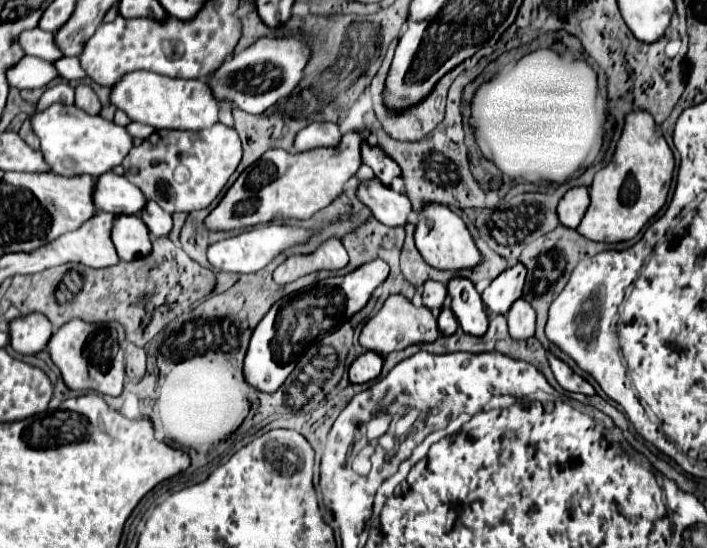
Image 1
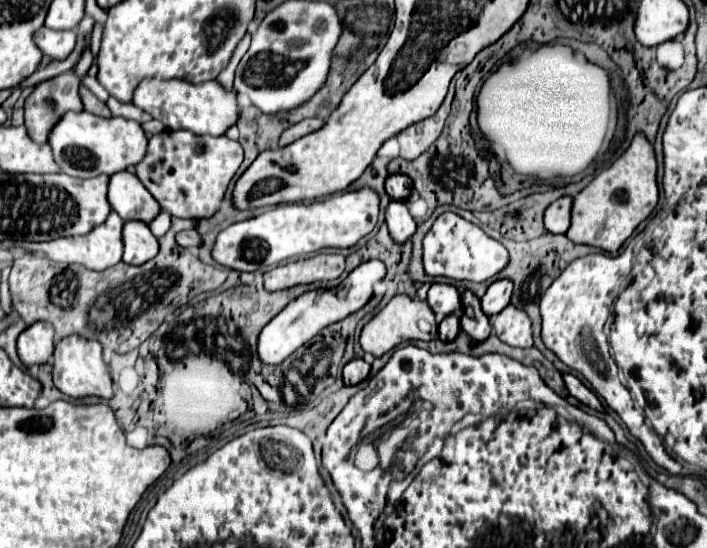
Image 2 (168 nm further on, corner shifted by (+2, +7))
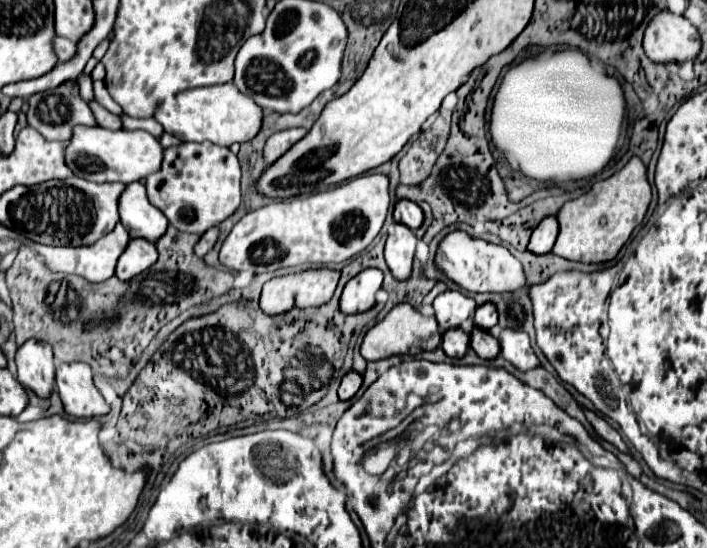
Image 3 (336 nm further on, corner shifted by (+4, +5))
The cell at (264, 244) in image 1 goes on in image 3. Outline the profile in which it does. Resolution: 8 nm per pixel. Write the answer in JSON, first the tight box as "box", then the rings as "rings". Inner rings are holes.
{"box":[219,175,389,273],"rings":[[[361,175],[323,193],[269,203],[261,209],[247,213],[239,223],[235,223],[235,227],[221,245],[219,261],[231,271],[251,269],[253,273],[267,273],[281,267],[295,267],[303,263],[313,263],[313,265],[341,263],[361,253],[377,237],[385,221],[387,209],[389,209],[389,179],[385,175]]]}

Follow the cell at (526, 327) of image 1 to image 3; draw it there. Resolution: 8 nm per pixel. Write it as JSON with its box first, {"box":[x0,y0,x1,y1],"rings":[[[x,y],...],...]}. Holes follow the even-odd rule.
{"box":[499,329,539,371],"rings":[[[501,329],[499,343],[501,343],[501,355],[507,361],[511,361],[517,369],[525,371],[525,369],[539,365],[539,359],[529,345],[529,337],[523,331]]]}

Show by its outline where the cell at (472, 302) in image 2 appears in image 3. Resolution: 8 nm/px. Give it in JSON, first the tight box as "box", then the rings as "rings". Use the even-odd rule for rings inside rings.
{"box":[471,325,499,359],"rings":[[[473,325],[473,331],[471,331],[471,349],[481,359],[493,359],[493,357],[499,355],[499,339],[489,335],[489,331]]]}

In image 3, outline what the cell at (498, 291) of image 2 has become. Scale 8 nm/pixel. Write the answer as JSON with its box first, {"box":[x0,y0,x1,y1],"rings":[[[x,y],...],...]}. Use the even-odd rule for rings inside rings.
{"box":[473,303,499,329],"rings":[[[483,303],[481,307],[477,307],[473,321],[475,321],[475,325],[479,325],[483,329],[491,329],[493,325],[497,325],[497,319],[499,319],[497,307],[493,303]]]}

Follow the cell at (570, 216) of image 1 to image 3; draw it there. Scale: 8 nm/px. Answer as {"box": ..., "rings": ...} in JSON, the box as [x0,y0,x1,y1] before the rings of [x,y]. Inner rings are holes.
{"box":[527,215,559,255],"rings":[[[549,215],[549,217],[545,217],[545,219],[537,225],[537,229],[533,231],[527,249],[535,251],[537,255],[549,253],[549,251],[553,249],[553,245],[555,245],[557,235],[559,235],[559,223],[557,223],[557,217],[555,217],[555,215]]]}

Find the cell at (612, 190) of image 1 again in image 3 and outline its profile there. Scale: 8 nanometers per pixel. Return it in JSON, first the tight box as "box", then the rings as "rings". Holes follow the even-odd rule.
{"box":[553,157,651,263],"rings":[[[631,157],[621,171],[611,175],[609,179],[597,181],[591,191],[573,201],[567,201],[561,207],[561,211],[557,213],[559,237],[553,253],[583,263],[601,263],[615,259],[633,229],[643,221],[649,203],[651,185],[647,181],[647,167],[639,157]]]}

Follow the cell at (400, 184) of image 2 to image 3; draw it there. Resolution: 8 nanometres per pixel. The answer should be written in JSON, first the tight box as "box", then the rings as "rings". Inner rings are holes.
{"box":[393,199,423,229],"rings":[[[401,199],[401,201],[395,203],[393,217],[395,217],[397,223],[407,225],[409,229],[417,229],[423,223],[423,211],[421,211],[421,207],[417,203],[409,201],[409,199]]]}

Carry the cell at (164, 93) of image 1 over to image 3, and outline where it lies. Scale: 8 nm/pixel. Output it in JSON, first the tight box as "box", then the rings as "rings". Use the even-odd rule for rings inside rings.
{"box":[153,83,263,147],"rings":[[[225,83],[203,89],[187,89],[183,93],[171,95],[157,105],[153,117],[167,133],[181,141],[211,141],[215,145],[229,147],[231,143],[243,143],[255,137],[261,127],[263,111],[251,97],[239,93],[233,83]]]}

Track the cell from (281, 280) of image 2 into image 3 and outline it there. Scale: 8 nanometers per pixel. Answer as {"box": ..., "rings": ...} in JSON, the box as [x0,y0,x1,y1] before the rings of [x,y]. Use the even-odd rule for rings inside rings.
{"box":[259,269,341,313],"rings":[[[305,269],[299,273],[273,277],[262,287],[259,305],[265,313],[289,311],[295,303],[299,307],[323,305],[331,299],[341,271],[337,269]]]}

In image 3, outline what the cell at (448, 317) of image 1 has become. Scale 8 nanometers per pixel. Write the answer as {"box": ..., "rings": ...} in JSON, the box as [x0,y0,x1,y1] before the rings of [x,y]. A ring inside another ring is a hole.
{"box":[441,327,469,357],"rings":[[[459,327],[451,329],[451,331],[445,331],[441,347],[449,357],[463,357],[469,349],[469,335]]]}

